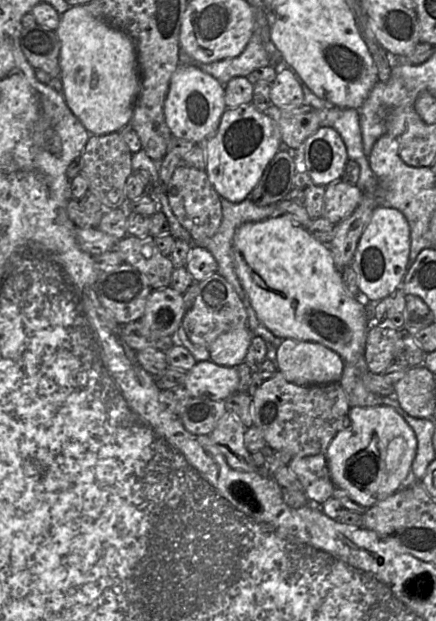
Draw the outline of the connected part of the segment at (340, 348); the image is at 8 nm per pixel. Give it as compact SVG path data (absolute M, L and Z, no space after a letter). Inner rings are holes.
M279 215L277 217L271 216L261 221L244 223L237 229L233 238L233 262L238 279L248 295L258 319L269 331L273 333L273 335L281 339L290 338L300 341L320 343L336 352L342 358L344 363L353 362L361 355L364 355L366 337L369 329L369 321L366 316L365 306L349 295L349 292L342 281L341 269L336 267L329 246L318 241L305 227L300 224L296 224L287 215Z

